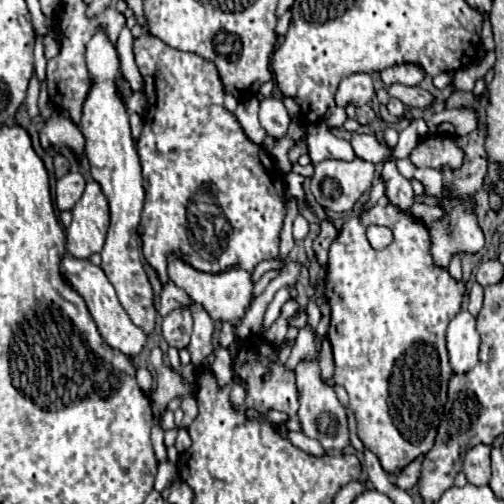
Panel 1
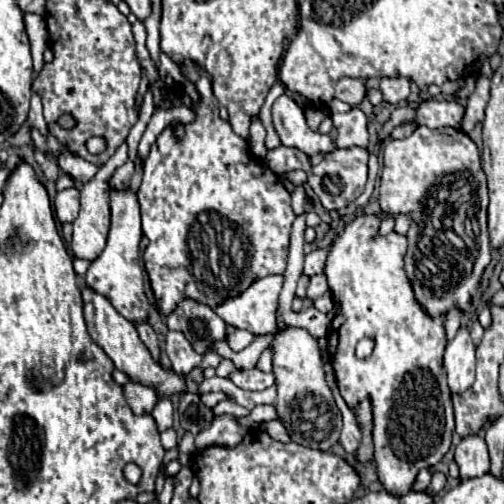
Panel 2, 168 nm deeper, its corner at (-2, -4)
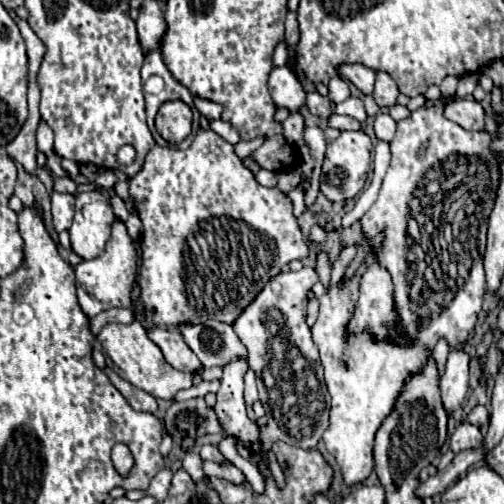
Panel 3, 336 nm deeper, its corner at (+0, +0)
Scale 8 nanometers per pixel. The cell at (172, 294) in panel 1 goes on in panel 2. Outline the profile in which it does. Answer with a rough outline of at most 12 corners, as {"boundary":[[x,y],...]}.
{"boundary":[[194,299],[168,315],[168,329],[182,331],[204,355],[224,339],[226,323]]}

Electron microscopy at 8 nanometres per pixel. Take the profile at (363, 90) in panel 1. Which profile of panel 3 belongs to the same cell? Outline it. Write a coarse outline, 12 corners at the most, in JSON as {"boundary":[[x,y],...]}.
{"boundary":[[340,75],[328,83],[332,103],[342,103],[350,97],[348,83]]}

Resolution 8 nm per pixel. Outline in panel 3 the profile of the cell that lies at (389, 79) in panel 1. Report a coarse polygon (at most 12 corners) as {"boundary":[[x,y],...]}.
{"boundary":[[386,71],[376,73],[378,107],[396,105],[398,85]]}

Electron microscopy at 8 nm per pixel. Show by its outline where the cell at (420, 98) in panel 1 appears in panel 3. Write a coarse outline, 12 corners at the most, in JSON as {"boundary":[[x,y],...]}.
{"boundary":[[456,97],[444,115],[466,131],[484,129],[484,107]]}

